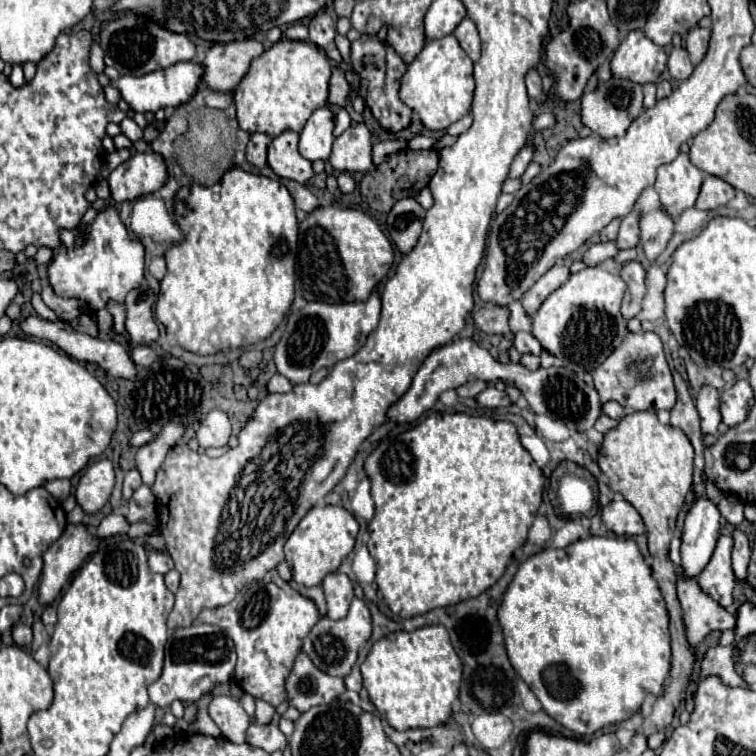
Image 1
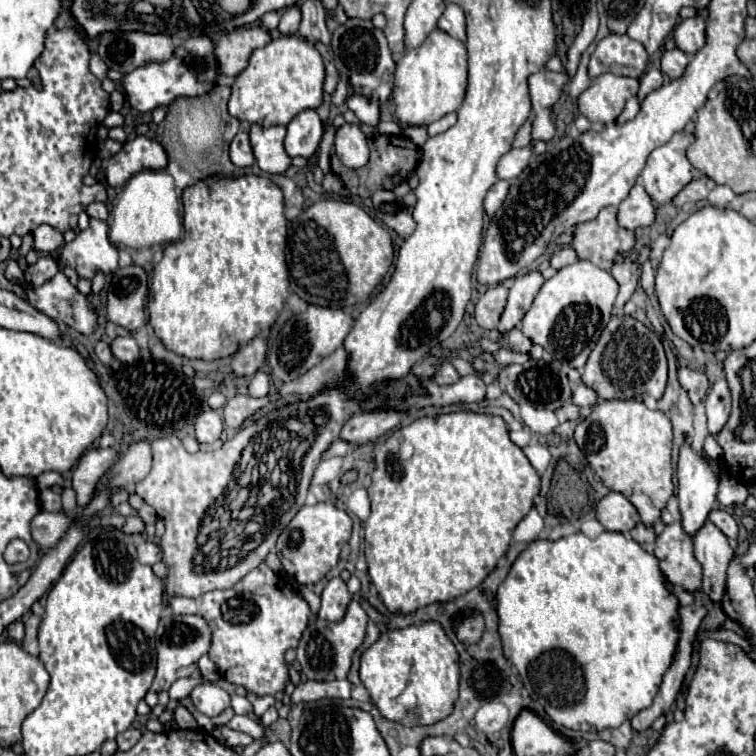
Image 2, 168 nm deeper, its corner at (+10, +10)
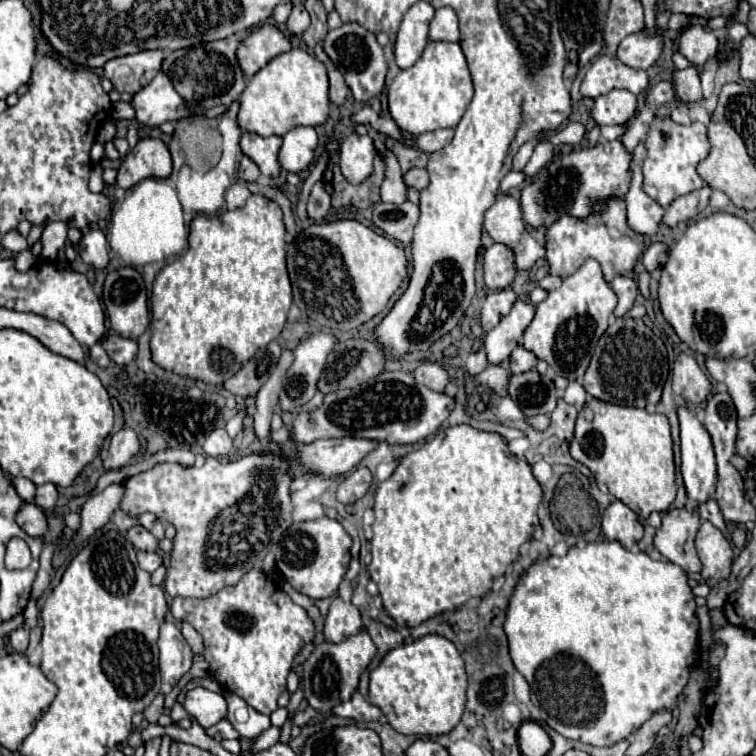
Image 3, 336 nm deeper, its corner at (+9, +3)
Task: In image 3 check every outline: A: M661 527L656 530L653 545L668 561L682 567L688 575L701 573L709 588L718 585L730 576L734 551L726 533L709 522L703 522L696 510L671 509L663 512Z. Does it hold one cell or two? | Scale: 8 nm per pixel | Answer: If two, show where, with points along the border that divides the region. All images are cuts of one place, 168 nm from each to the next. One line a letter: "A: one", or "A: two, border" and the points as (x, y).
A: two, border (702, 521), (699, 524), (694, 539), (695, 551), (701, 563), (701, 572)

